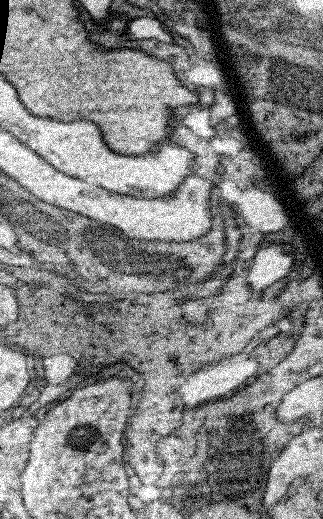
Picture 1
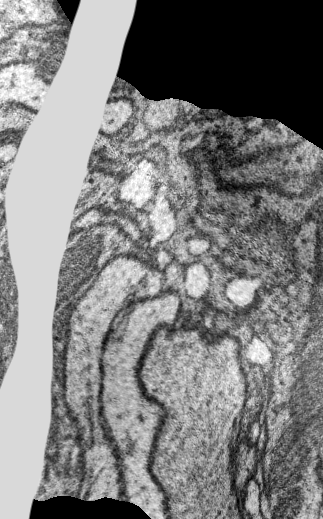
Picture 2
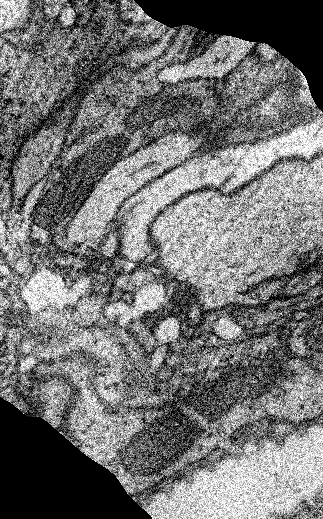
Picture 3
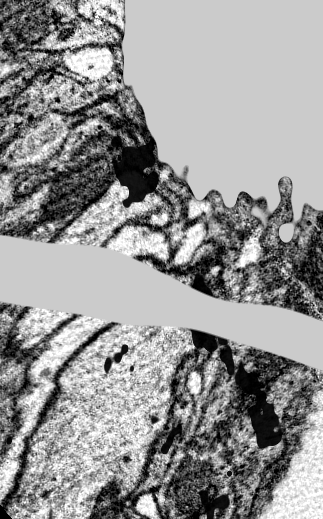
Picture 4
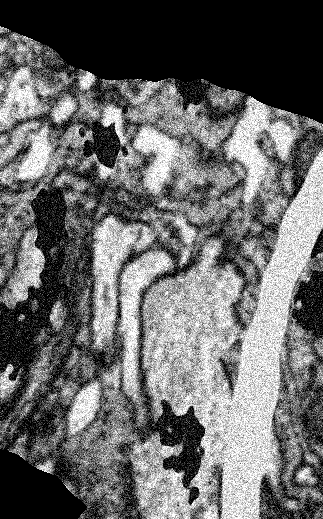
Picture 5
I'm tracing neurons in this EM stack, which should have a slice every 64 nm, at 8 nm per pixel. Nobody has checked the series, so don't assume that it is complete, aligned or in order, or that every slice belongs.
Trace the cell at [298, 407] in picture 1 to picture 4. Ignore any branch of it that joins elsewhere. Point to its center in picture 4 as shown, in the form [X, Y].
[117, 5]

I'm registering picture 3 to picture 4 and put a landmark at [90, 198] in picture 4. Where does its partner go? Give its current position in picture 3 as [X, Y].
[92, 186]

